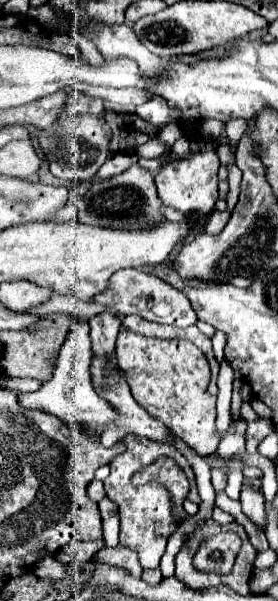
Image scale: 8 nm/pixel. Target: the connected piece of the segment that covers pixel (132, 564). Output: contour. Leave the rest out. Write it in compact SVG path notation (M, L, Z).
M105 546L99 552L95 552L95 558L101 562L107 562L107 564L119 564L119 568L129 568L129 572L133 572L133 576L141 576L141 572L143 572L137 552L127 546L115 546L115 548Z

